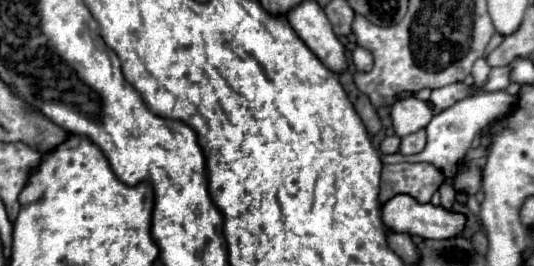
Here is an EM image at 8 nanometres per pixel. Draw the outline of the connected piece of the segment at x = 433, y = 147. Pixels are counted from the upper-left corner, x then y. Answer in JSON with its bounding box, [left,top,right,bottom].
[381,90,516,208]

